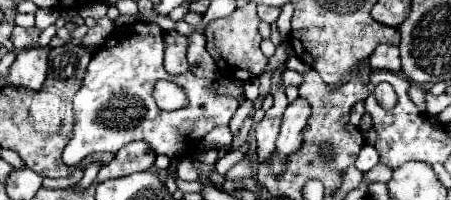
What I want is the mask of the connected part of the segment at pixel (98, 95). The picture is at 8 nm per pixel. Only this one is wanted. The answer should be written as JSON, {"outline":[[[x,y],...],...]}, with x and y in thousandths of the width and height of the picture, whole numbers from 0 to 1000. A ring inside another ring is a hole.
{"outline":[[[299,110],[290,130],[264,130],[251,150],[242,200],[206,260],[193,330],[180,440],[162,490],[166,630],[153,730],[140,750],[144,830],[175,830],[206,760],[264,760],[268,730],[313,700],[326,710],[344,770],[366,770],[375,790],[406,790],[432,760],[441,700],[472,640],[508,620],[525,550],[525,500],[517,480],[490,480],[477,420],[481,400],[459,400],[432,380],[424,350],[406,370],[375,370],[361,330],[361,150],[344,110]],[[344,400],[379,400],[410,440],[419,520],[401,550],[366,560],[339,500]]]}

